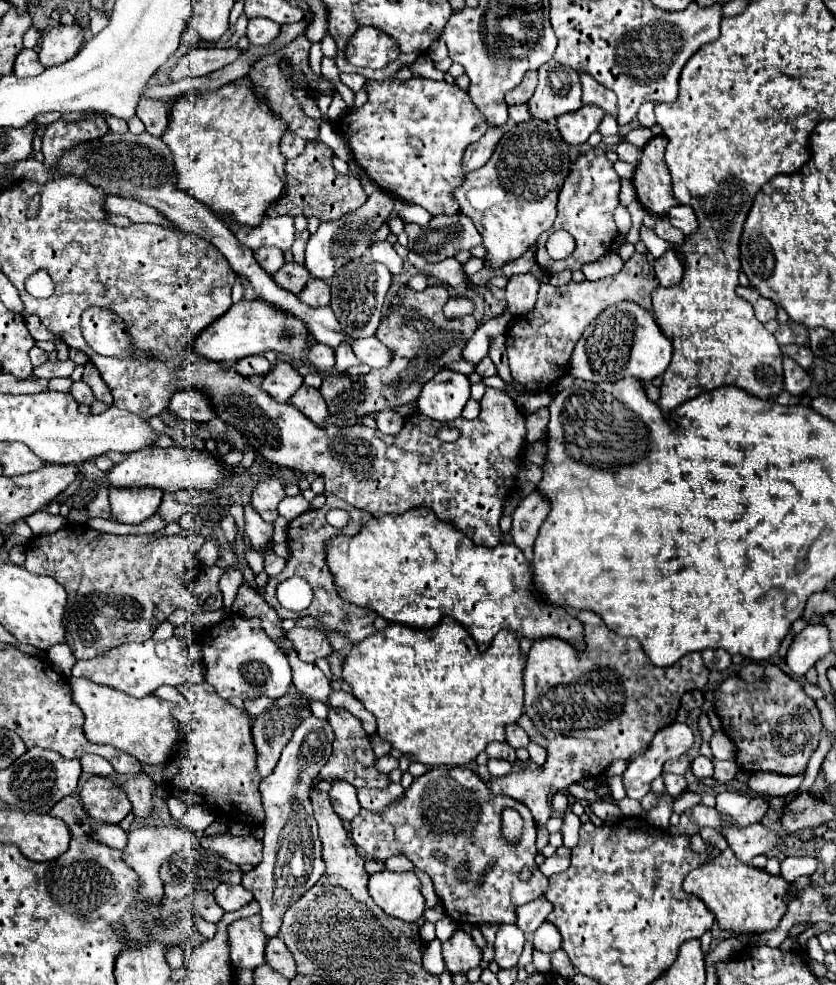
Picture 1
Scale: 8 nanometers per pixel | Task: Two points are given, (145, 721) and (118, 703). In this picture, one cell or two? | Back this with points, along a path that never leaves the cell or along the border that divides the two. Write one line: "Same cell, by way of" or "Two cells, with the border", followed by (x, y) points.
Same cell, by way of (136, 713)

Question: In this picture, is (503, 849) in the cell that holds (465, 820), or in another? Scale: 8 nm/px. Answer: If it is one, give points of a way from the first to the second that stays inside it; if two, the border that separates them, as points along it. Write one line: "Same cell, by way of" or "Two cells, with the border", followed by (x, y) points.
Same cell, by way of (478, 841)

